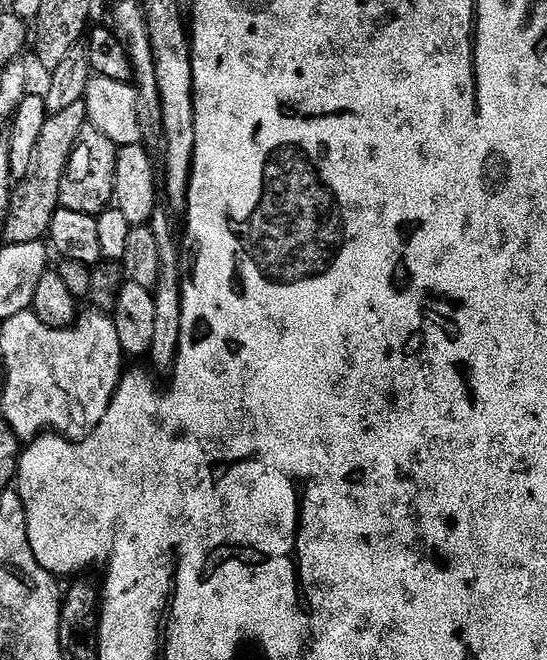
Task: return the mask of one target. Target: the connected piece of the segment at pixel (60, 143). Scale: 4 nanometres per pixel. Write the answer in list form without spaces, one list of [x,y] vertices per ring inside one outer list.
[[[83,100],[74,102],[66,110],[49,115],[46,126],[42,126],[42,134],[38,137],[38,146],[34,150],[34,162],[30,166],[25,180],[15,185],[10,202],[10,214],[6,218],[6,226],[2,229],[3,239],[9,244],[25,244],[35,240],[43,241],[50,230],[50,222],[56,209],[60,207],[60,191],[62,190],[62,174],[66,174],[66,166],[70,162],[70,154],[76,145],[78,134],[88,124],[88,111]]]

